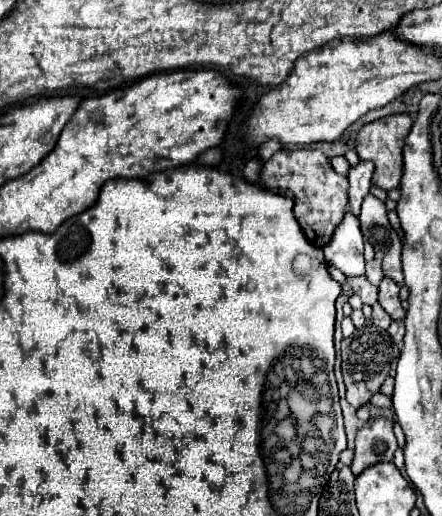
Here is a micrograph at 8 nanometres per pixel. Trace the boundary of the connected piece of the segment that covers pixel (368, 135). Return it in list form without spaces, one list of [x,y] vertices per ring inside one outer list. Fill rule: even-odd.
[[[394,114],[394,116],[386,116],[386,118],[380,118],[376,122],[362,126],[356,134],[356,152],[360,160],[374,162],[376,168],[374,168],[372,182],[382,190],[398,188],[398,182],[402,178],[400,174],[402,172],[402,142],[406,134],[410,132],[410,126],[412,126],[412,118],[408,114]]]

